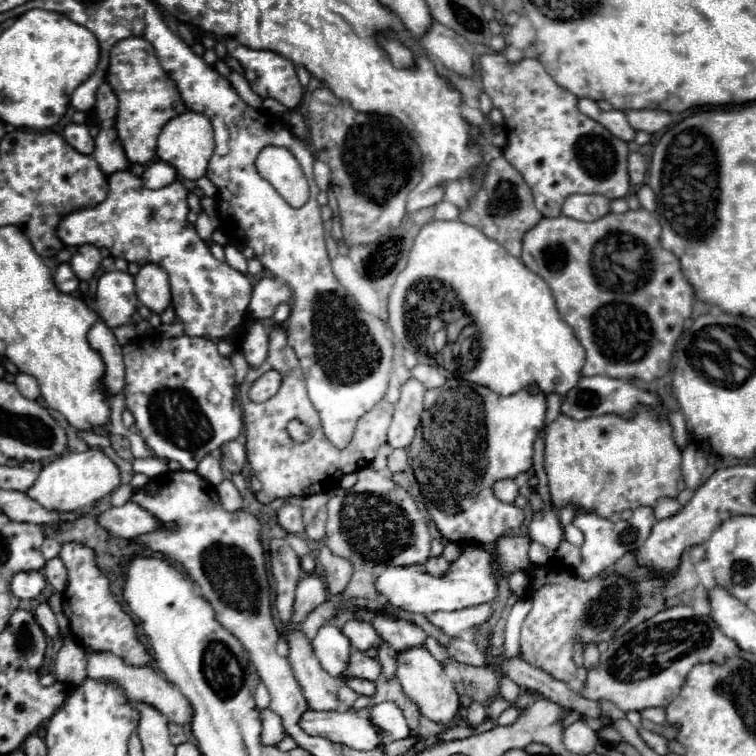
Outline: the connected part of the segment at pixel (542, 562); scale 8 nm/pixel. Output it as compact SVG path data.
M536 540L530 542L530 560L532 560L536 566L546 566L546 564L550 564L552 558L554 558L554 550L548 550L546 546L538 544Z

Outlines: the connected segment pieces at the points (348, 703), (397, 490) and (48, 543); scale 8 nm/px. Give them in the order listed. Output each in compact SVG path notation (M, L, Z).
M342 686L342 688L338 690L338 698L340 698L340 704L342 704L344 708L352 708L354 700L358 698L358 694L356 694L354 690L350 690L348 686Z
M372 468L358 470L358 482L340 498L340 514L328 516L324 544L336 554L352 560L356 568L370 564L412 566L430 556L430 532L414 498L390 478Z
M46 538L44 544L42 544L42 554L44 554L46 560L52 560L52 558L56 558L56 556L60 554L60 548L62 548L62 546L60 546L56 540Z

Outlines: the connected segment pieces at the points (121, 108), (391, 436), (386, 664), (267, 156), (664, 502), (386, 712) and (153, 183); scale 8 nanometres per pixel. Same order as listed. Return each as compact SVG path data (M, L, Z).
M124 38L110 50L110 68L108 82L118 96L118 112L116 112L116 132L124 146L124 152L130 162L148 164L156 154L156 138L164 124L186 112L186 106L180 98L180 92L172 78L162 70L154 46L144 38Z
M410 378L404 386L402 386L402 394L400 400L394 406L394 416L392 416L392 424L388 430L388 444L392 448L408 448L414 432L420 424L420 414L422 414L422 398L424 398L426 388Z
M384 640L378 644L378 660L382 664L382 676L384 678L392 678L396 674L396 650L390 648L390 644L386 644Z
M266 146L256 158L256 170L294 208L308 202L308 182L294 154L282 146Z
M662 498L654 506L654 516L656 516L656 520L662 520L662 518L676 514L678 510L680 510L680 502L676 498Z
M382 702L368 710L370 720L376 724L382 744L390 744L394 740L404 740L414 736L410 726L406 724L406 718L402 716L402 710L396 704Z
M154 160L150 166L146 166L142 180L146 188L164 188L176 180L176 172L170 164L162 160Z

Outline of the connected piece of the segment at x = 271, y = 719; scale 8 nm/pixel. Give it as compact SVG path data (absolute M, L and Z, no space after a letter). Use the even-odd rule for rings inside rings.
M262 710L262 744L278 744L284 738L284 726L278 714Z

